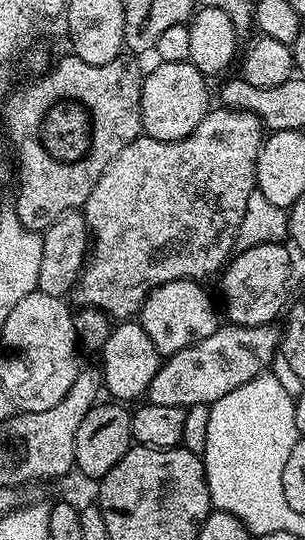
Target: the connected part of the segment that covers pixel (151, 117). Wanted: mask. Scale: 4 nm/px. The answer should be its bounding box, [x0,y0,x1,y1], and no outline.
[140,62,209,141]

